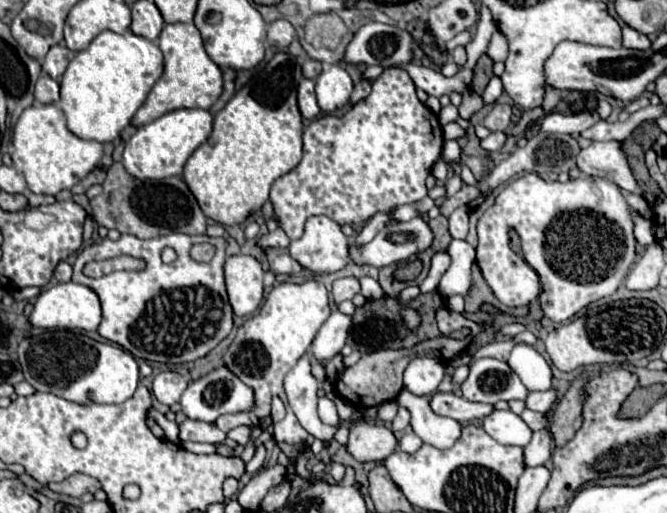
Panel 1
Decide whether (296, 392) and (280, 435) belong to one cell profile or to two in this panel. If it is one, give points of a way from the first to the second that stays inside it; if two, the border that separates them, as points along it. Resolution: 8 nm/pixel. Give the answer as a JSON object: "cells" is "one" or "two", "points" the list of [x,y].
{"cells":"two","points":[[290,408],[297,416],[301,427],[309,435]]}

